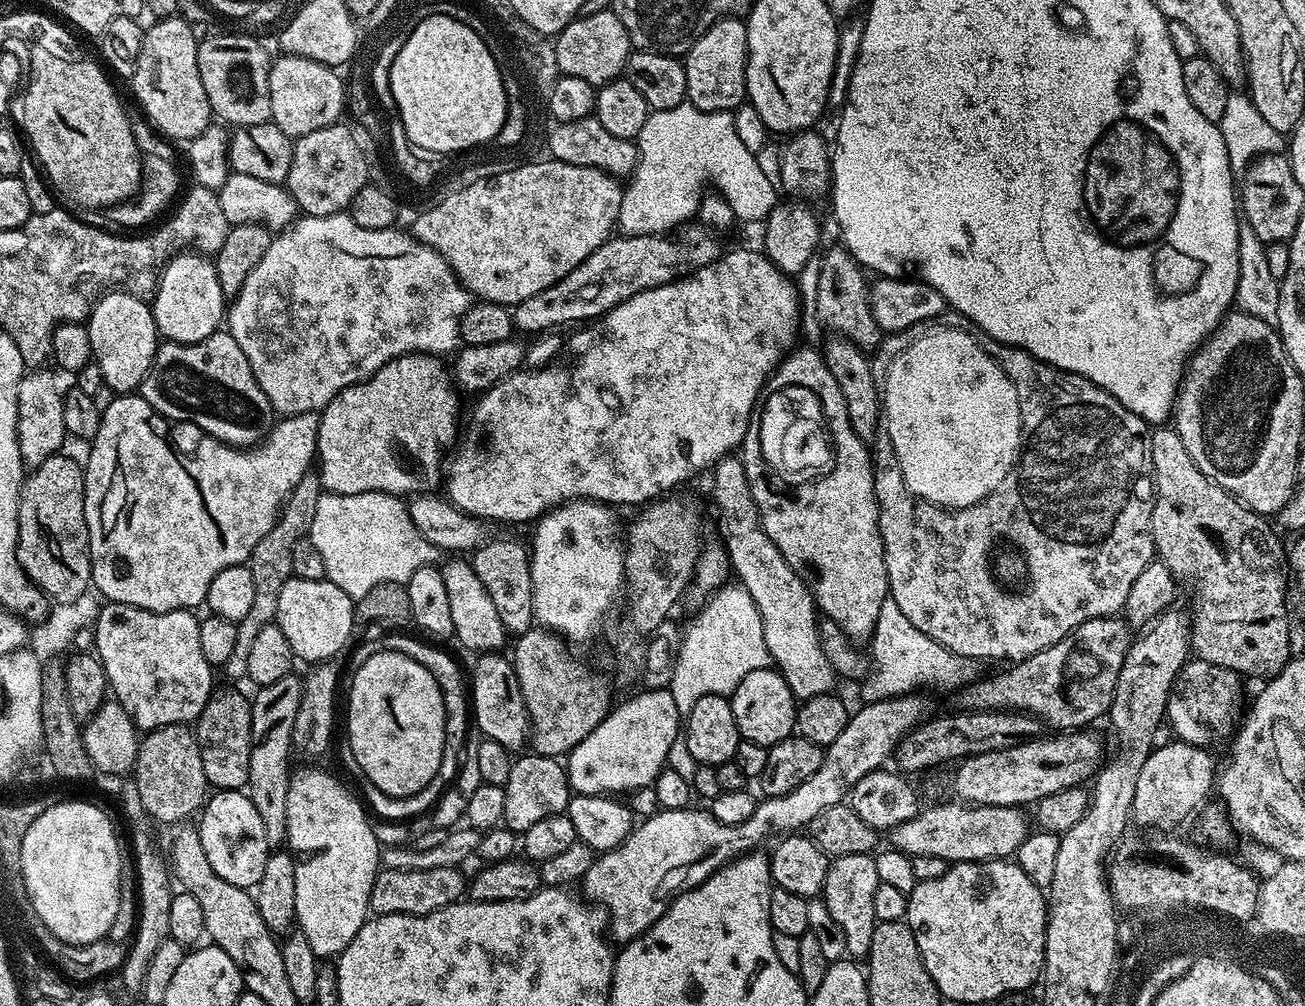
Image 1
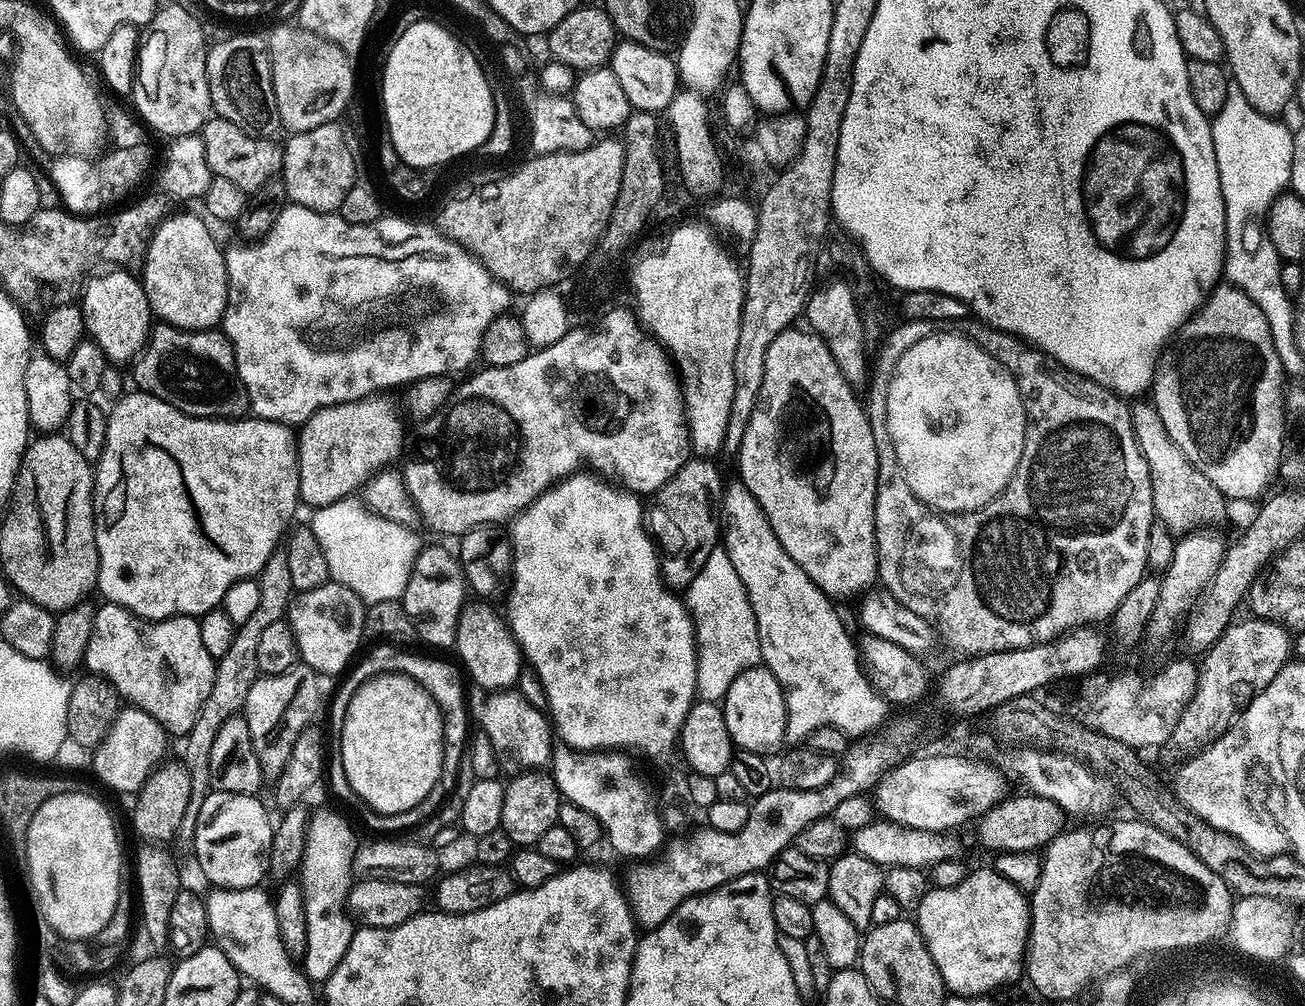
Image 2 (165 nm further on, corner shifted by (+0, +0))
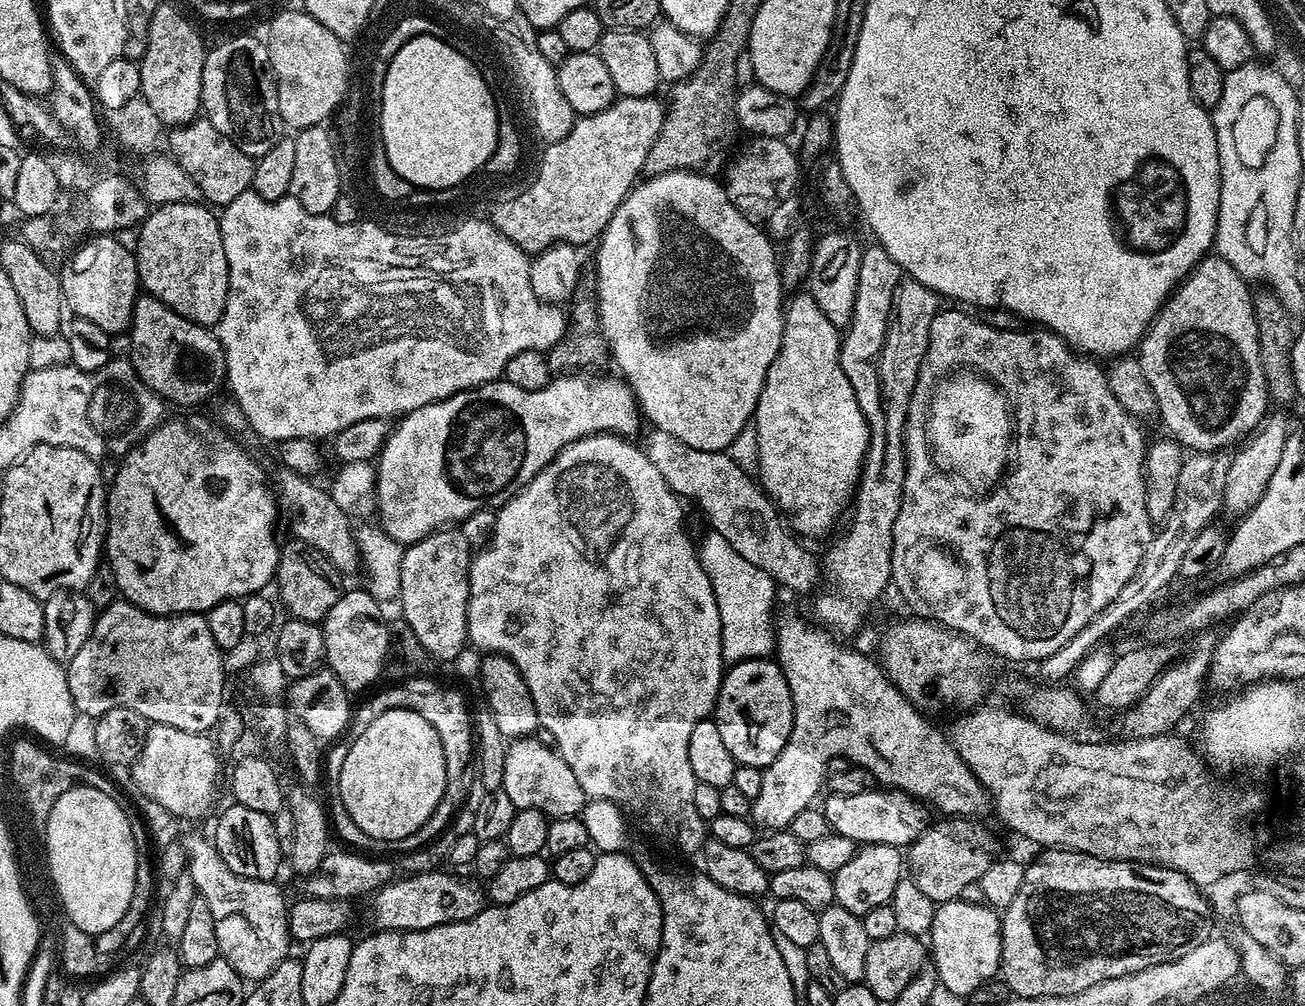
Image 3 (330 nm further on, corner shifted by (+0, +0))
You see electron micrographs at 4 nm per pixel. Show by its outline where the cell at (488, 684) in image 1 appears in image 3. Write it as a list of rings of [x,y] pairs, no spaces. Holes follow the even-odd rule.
[[[525,738],[515,741],[505,751],[502,770],[502,791],[514,802],[516,809],[533,808],[543,816],[557,820],[580,816],[583,813],[586,797],[574,770],[551,747],[548,748],[540,738]]]

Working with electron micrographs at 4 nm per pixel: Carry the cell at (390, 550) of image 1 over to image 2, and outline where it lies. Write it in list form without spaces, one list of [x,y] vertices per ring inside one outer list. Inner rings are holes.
[[[345,498],[311,513],[314,538],[326,554],[329,577],[358,594],[365,605],[400,600],[422,547],[416,530],[371,512],[359,499]]]

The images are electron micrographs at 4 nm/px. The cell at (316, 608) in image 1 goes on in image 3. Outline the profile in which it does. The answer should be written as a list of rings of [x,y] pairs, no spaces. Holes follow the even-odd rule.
[[[341,591],[338,602],[330,609],[330,614],[322,621],[324,629],[324,659],[327,667],[342,682],[350,694],[356,694],[363,688],[371,689],[386,668],[388,658],[389,625],[384,625],[384,616],[380,613],[381,601],[372,597],[371,592]]]

